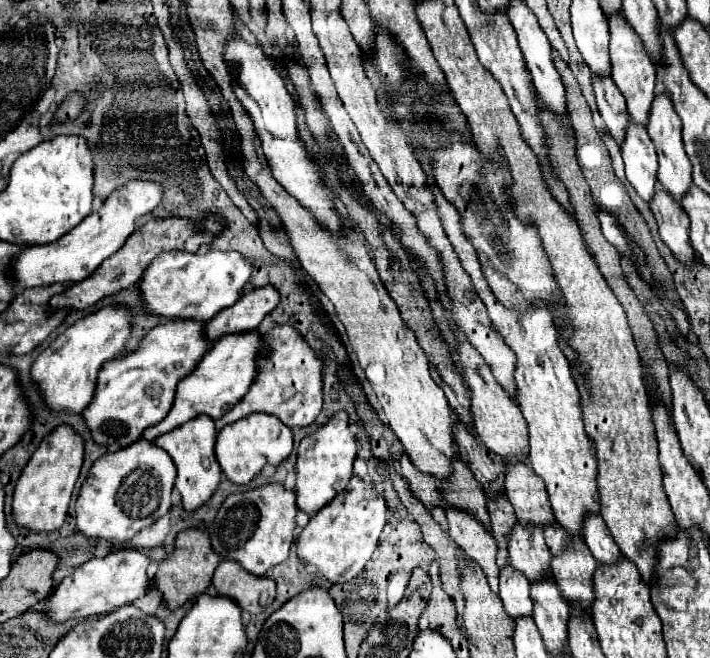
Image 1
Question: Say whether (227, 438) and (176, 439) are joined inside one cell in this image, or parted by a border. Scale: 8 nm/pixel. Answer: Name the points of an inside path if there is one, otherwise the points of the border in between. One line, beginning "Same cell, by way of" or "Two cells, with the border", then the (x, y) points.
Two cells, with the border (218, 431), (214, 451), (215, 456), (217, 457), (217, 462), (219, 462), (220, 464), (223, 477)

